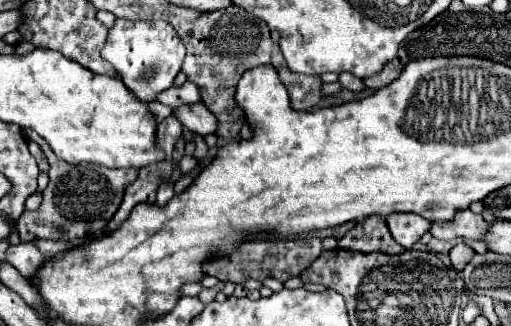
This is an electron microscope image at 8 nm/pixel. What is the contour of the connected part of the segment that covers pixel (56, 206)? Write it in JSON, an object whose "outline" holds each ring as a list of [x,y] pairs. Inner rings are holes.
{"outline":[[[38,138],[36,144],[42,148],[50,162],[50,182],[46,190],[42,192],[44,200],[38,210],[34,212],[24,212],[16,228],[20,232],[22,242],[38,240],[38,238],[50,238],[50,240],[74,240],[74,238],[84,238],[92,236],[100,230],[106,228],[110,218],[116,214],[118,206],[122,204],[124,190],[128,184],[132,184],[138,176],[136,168],[128,170],[112,170],[112,168],[102,168],[98,164],[68,164],[50,150],[50,146],[44,142],[44,138]]]}

